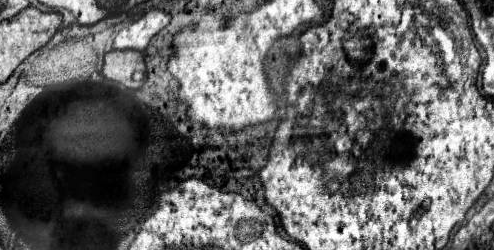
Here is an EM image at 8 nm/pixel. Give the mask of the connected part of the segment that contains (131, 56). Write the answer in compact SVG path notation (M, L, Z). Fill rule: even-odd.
M126 49L126 51L110 51L104 57L104 77L124 85L128 89L140 89L142 83L132 81L132 73L134 71L144 71L146 63L144 63L144 53L136 51L136 49Z

